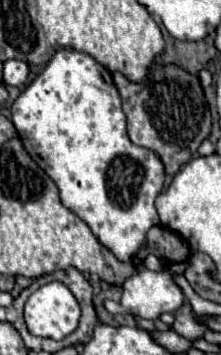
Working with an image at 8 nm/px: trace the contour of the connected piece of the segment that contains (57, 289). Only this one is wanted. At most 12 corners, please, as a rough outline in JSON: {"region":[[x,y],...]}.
{"region":[[59,281],[39,287],[25,305],[33,335],[63,339],[81,309]]}

